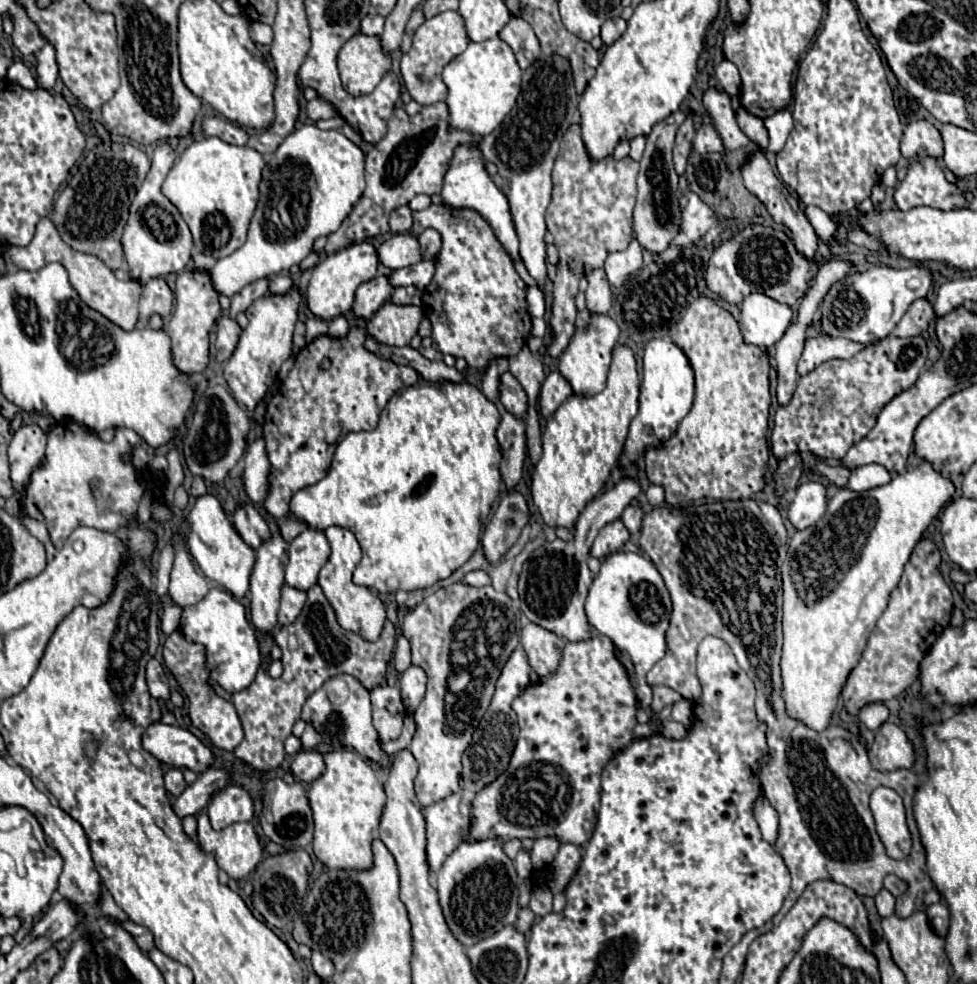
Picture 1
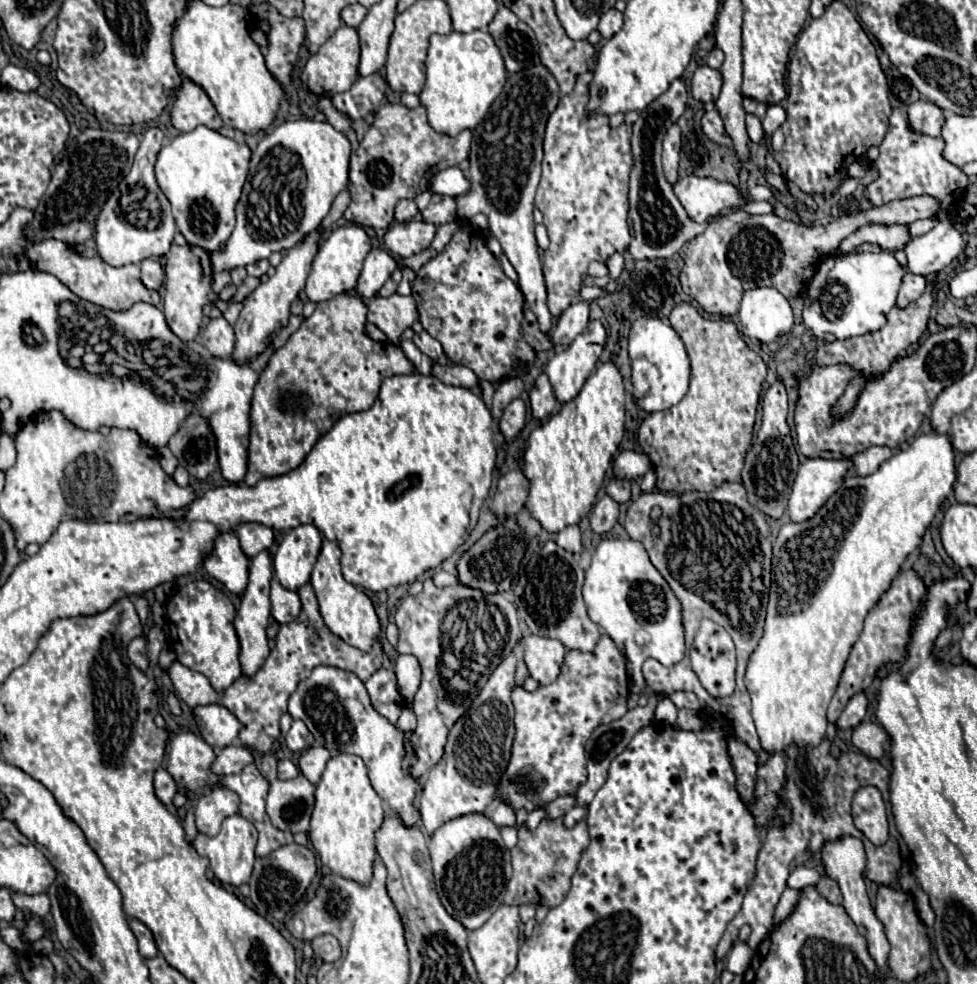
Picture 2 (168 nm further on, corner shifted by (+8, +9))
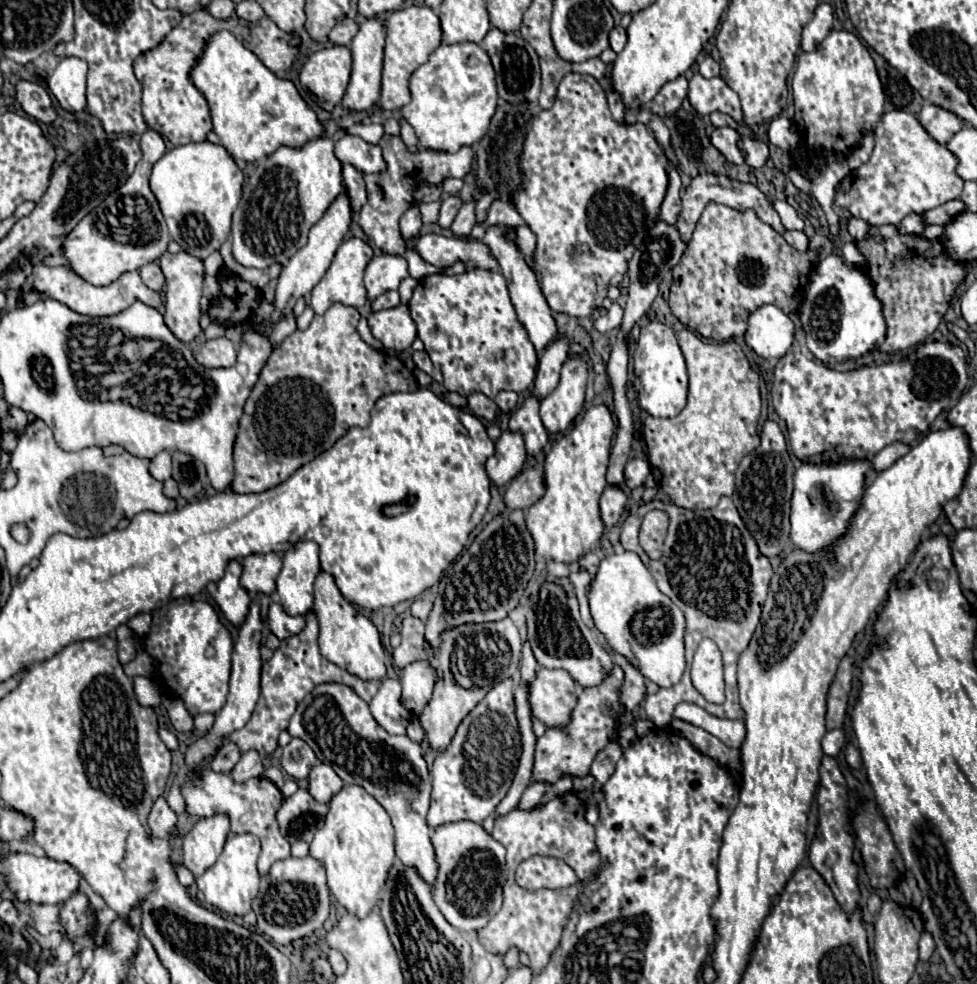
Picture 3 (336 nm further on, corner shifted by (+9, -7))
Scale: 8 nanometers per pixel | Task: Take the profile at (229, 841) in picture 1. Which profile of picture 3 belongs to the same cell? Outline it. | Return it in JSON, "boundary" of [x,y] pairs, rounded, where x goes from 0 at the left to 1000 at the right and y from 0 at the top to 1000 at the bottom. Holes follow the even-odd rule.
{"boundary":[[[235,848],[221,878],[201,892],[201,900],[209,907],[211,917],[215,921],[221,921],[229,929],[250,931],[256,925],[256,917],[258,913],[262,913],[262,907],[264,907],[264,894],[266,894],[264,884],[262,884],[264,868],[266,868],[266,854],[262,850]]]}

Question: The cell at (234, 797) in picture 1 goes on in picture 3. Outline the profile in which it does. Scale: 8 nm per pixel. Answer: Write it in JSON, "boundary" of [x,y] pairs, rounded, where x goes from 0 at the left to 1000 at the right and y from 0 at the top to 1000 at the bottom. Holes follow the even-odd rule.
{"boundary":[[[231,827],[205,831],[188,850],[188,880],[192,880],[199,890],[205,890],[205,886],[223,874],[233,846],[235,833]]]}

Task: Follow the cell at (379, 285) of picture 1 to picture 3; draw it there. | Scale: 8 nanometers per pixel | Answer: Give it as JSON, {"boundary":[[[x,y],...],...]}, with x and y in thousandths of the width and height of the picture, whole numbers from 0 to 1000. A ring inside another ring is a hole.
{"boundary":[[[401,258],[383,260],[377,266],[373,278],[377,305],[383,305],[397,295],[407,295],[414,283],[418,283],[418,268],[411,260],[401,260]]]}

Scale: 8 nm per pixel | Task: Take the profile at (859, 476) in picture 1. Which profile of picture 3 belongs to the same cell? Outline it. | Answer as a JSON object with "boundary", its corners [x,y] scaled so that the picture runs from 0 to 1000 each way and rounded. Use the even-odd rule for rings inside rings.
{"boundary":[[[921,449],[911,451],[911,453],[907,453],[903,459],[899,459],[899,461],[893,465],[893,476],[895,476],[897,480],[903,480],[903,478],[911,476],[919,465],[923,465],[929,457],[931,457],[931,455],[929,455],[927,451],[921,451]]]}

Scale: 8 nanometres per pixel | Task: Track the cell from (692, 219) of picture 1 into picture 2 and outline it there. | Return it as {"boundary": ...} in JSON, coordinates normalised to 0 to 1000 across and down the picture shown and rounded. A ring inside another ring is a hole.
{"boundary":[[[701,179],[689,189],[689,193],[705,222],[715,228],[720,228],[726,220],[736,217],[740,211],[756,211],[765,207],[763,195],[748,185],[736,185],[732,181]]]}

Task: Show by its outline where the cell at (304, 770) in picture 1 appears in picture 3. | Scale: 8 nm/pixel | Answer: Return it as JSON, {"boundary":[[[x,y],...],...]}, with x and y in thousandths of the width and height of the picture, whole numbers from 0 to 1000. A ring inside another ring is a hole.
{"boundary":[[[323,776],[317,783],[315,805],[321,809],[321,813],[334,817],[350,799],[352,799],[352,795],[346,791],[346,787],[338,778]]]}

